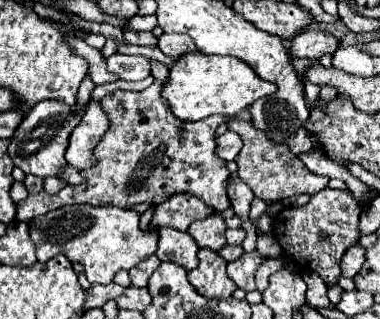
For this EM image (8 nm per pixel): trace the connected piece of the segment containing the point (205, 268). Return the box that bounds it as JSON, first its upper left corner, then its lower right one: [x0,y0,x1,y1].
[188,249,234,299]

